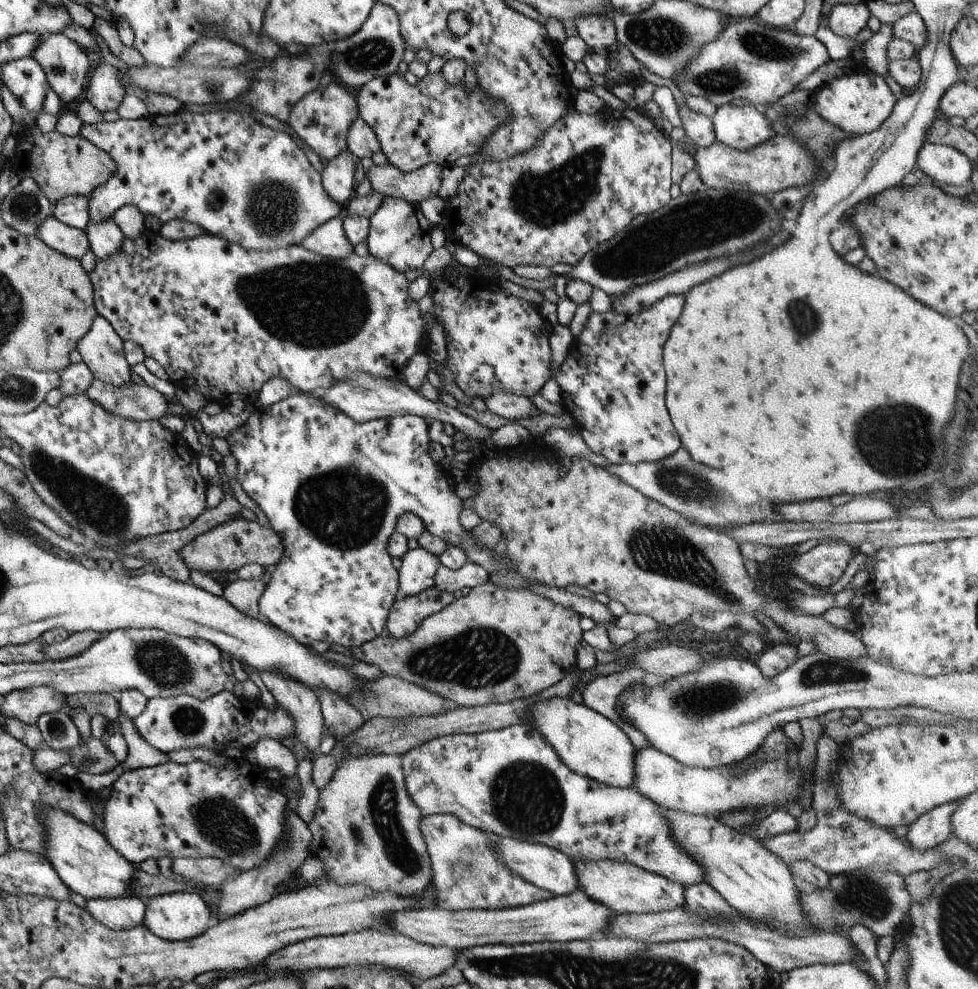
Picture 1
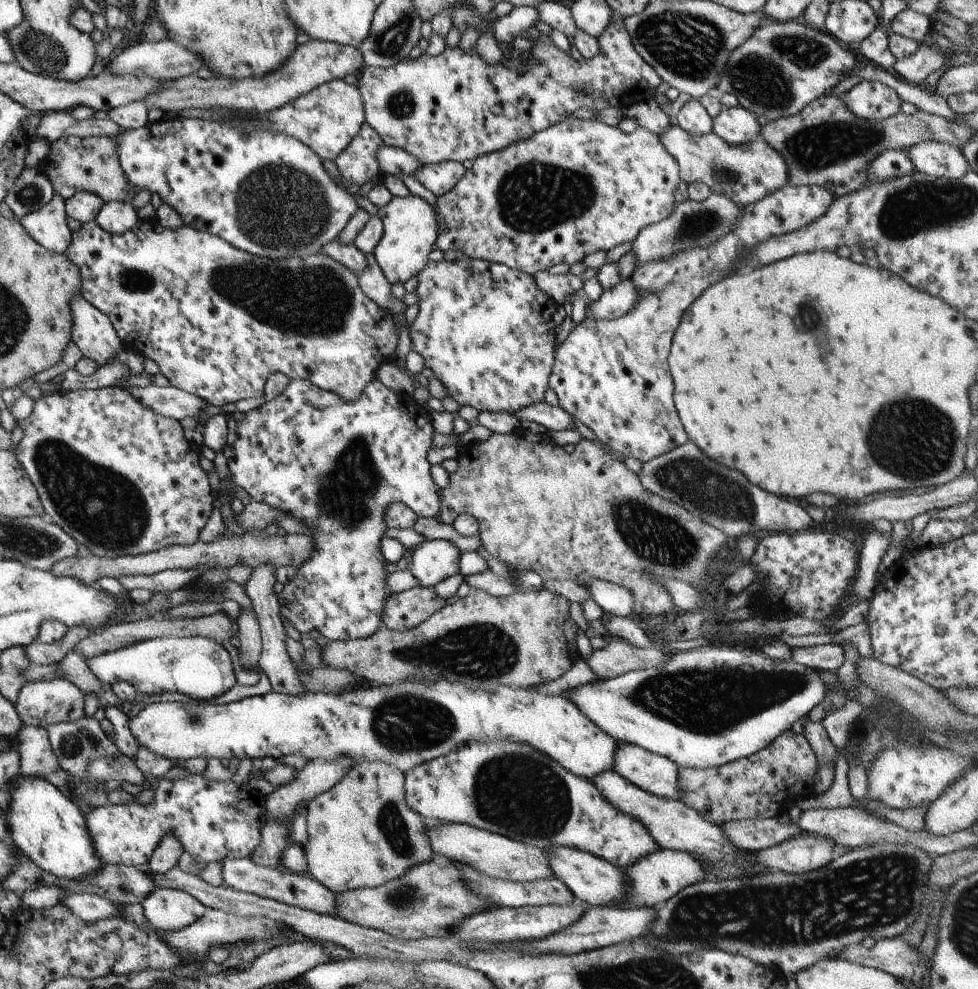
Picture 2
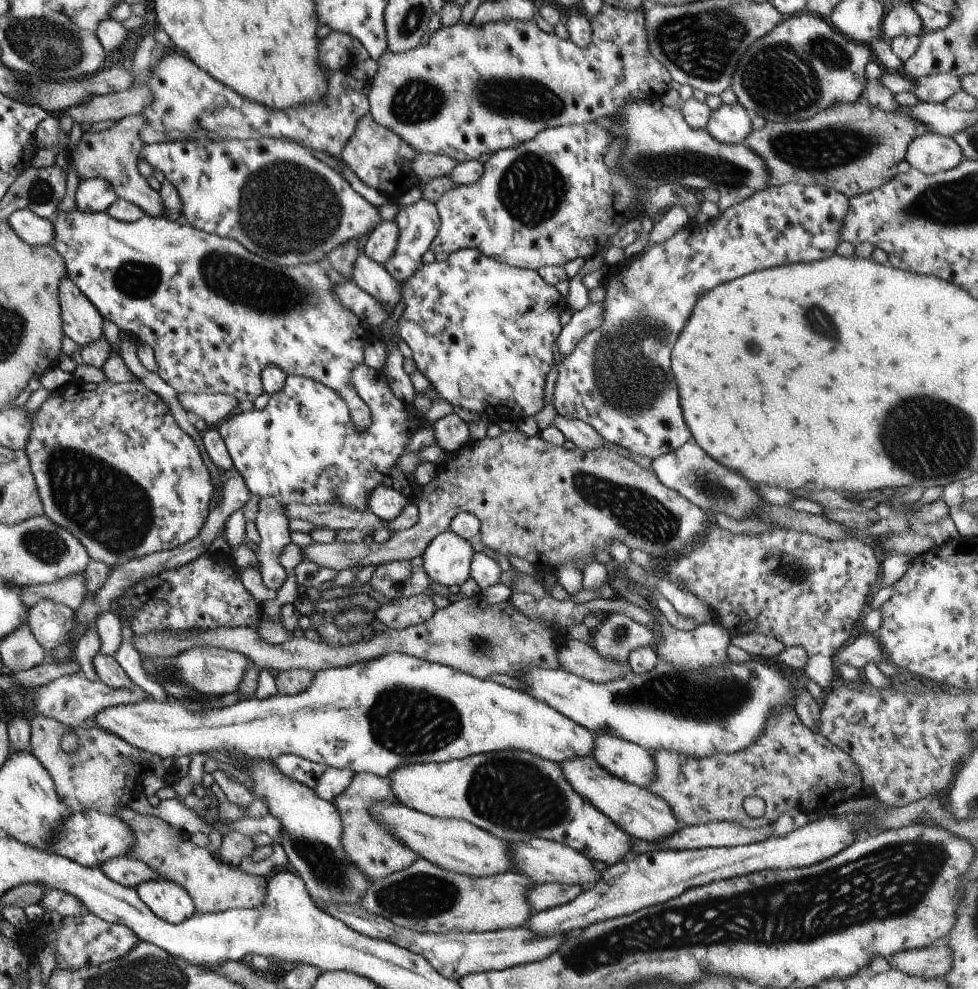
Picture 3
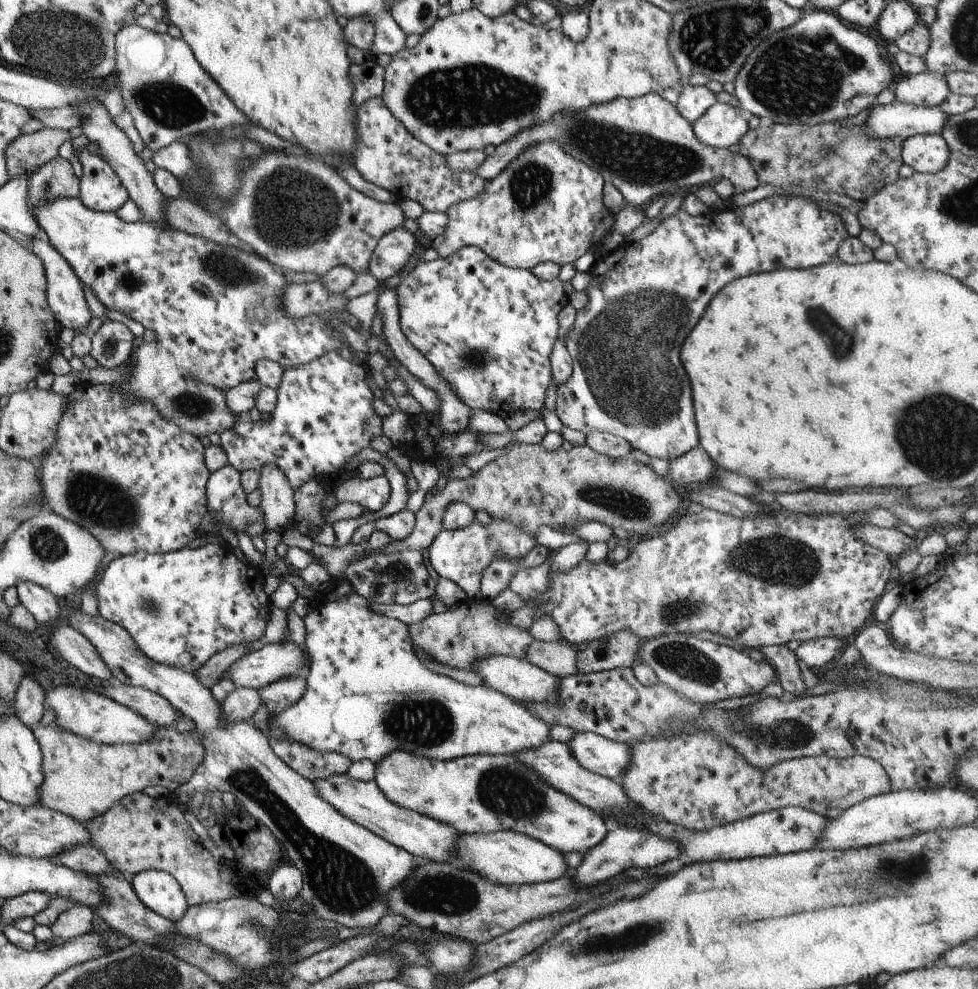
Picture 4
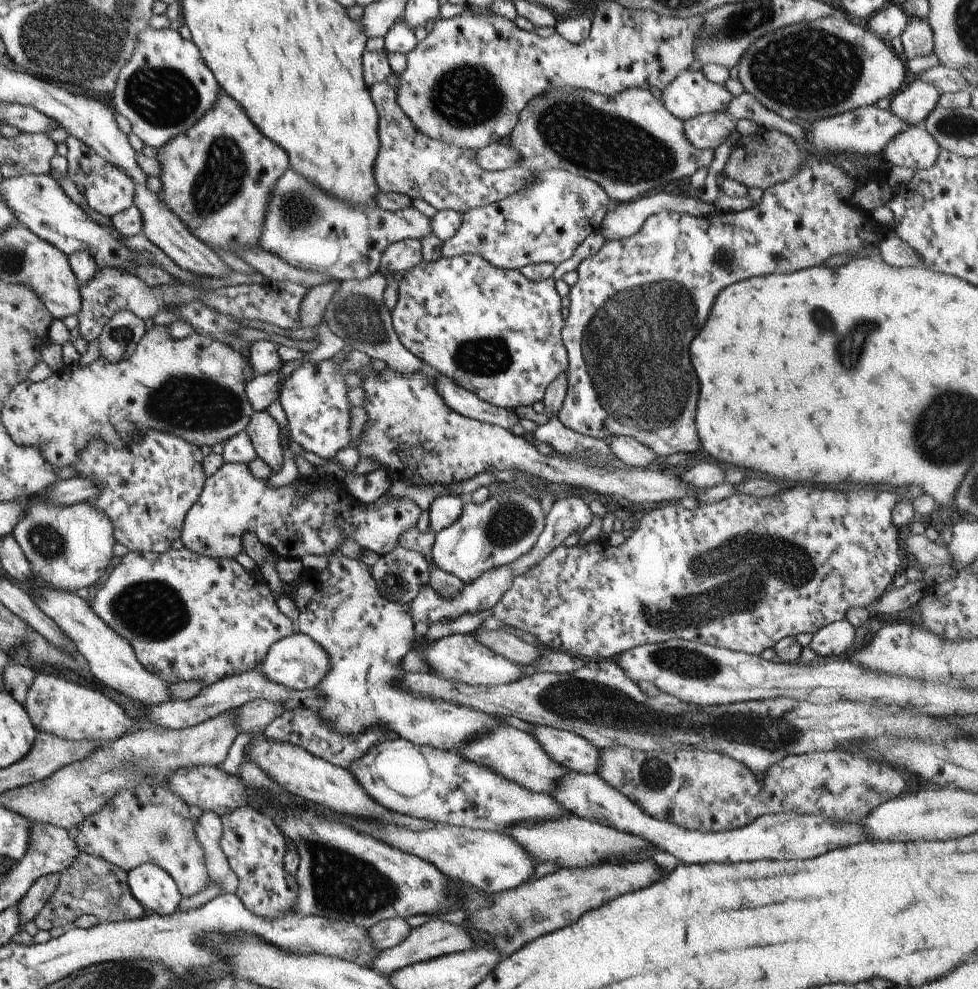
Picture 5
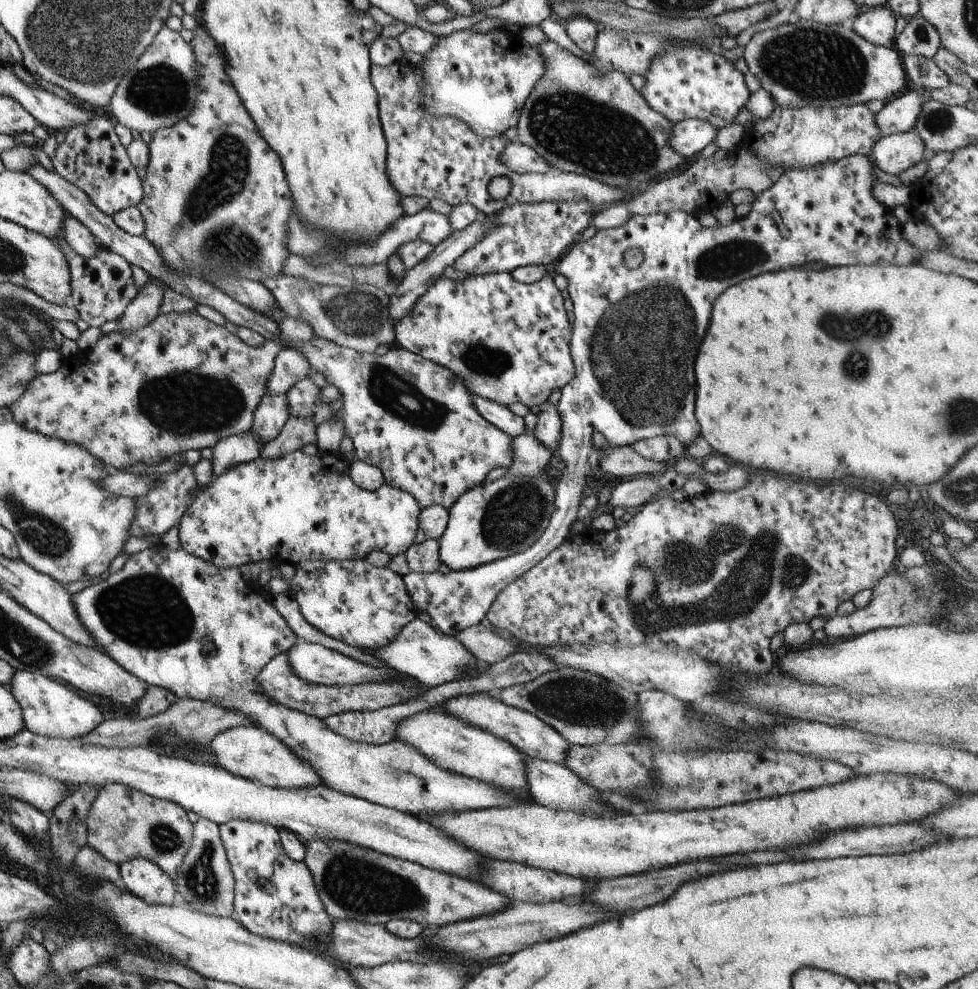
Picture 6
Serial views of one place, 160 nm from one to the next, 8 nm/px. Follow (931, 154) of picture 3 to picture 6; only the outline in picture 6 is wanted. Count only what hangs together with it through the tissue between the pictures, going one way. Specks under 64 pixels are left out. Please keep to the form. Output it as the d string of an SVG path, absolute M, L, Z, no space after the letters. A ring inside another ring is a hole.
M911 131L879 136L868 158L881 172L895 176L927 155L921 139Z

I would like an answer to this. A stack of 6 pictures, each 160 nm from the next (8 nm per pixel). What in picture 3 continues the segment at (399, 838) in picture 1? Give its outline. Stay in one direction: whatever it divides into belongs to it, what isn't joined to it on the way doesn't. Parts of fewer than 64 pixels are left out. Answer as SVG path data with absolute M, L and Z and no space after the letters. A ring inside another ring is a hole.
M355 773L347 788L331 800L341 819L342 847L349 860L365 875L370 882L385 878L392 872L407 868L418 856L394 839L383 827L370 819L368 806L375 801L399 803L390 788L387 777L378 777L371 773Z

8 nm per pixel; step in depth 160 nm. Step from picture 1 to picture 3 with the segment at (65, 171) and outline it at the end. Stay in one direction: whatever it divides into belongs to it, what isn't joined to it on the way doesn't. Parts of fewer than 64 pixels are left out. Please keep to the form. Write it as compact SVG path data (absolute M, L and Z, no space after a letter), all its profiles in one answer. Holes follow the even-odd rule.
M140 114L127 115L107 129L99 132L83 133L77 149L72 152L65 151L69 165L72 163L75 165L79 181L100 176L109 181L110 187L113 187L117 195L117 199L123 199L138 206L145 215L163 217L164 208L162 207L160 194L147 184L135 167L140 150L144 145L140 139L140 130L145 127L147 127L145 119Z

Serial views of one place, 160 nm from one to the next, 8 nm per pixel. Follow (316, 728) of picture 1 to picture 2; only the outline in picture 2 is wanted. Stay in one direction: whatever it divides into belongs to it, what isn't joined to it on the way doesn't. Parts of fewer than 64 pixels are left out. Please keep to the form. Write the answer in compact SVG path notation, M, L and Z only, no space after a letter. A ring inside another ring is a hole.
M259 564L257 568L252 570L251 576L247 576L249 580L247 580L245 586L243 586L245 595L247 595L251 601L257 622L259 622L262 646L258 659L258 667L261 669L261 673L265 678L267 678L271 686L271 691L287 694L287 696L301 696L301 694L305 694L307 690L305 690L303 682L299 682L297 670L295 670L291 658L287 653L287 646L285 646L285 642L287 642L285 638L287 638L287 635L280 620L279 606L273 591L273 584L275 584L273 571L275 569L276 567L273 566L273 564Z

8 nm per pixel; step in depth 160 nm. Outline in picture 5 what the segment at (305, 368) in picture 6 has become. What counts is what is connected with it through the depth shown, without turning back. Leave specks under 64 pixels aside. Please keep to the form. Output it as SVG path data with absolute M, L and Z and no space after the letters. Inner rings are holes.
M271 371L267 374L254 375L252 379L246 382L244 393L254 411L262 411L277 398L278 392L282 386L277 371Z

